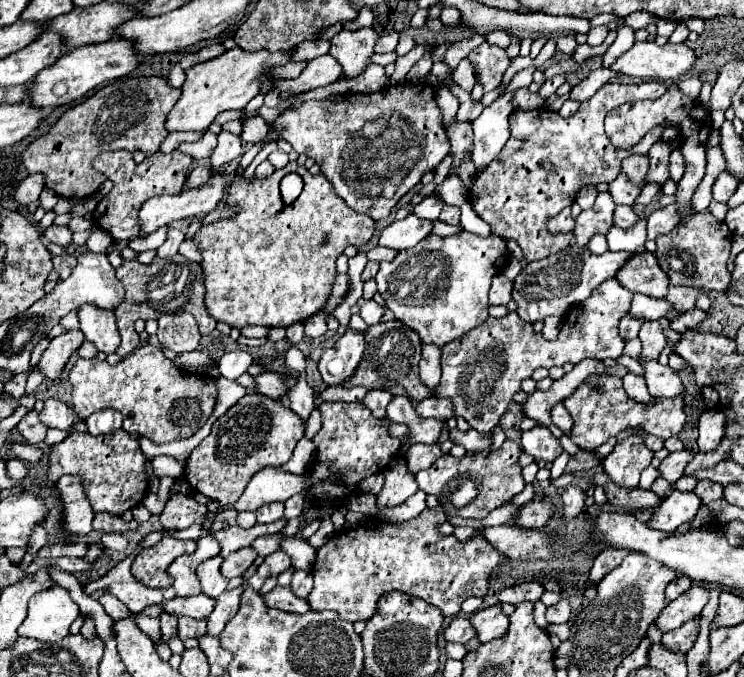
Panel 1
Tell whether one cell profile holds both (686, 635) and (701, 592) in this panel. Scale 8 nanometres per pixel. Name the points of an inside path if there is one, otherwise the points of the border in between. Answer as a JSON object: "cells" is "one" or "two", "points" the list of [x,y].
{"cells":"two","points":[[663,634],[667,633],[668,631],[679,629],[682,625],[684,625],[686,621],[690,621],[690,619],[699,618]]}

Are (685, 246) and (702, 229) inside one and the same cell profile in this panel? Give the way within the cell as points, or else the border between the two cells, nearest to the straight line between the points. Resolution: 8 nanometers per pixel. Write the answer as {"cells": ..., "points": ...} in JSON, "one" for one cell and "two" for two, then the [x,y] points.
{"cells":"one","points":[[690,235]]}

